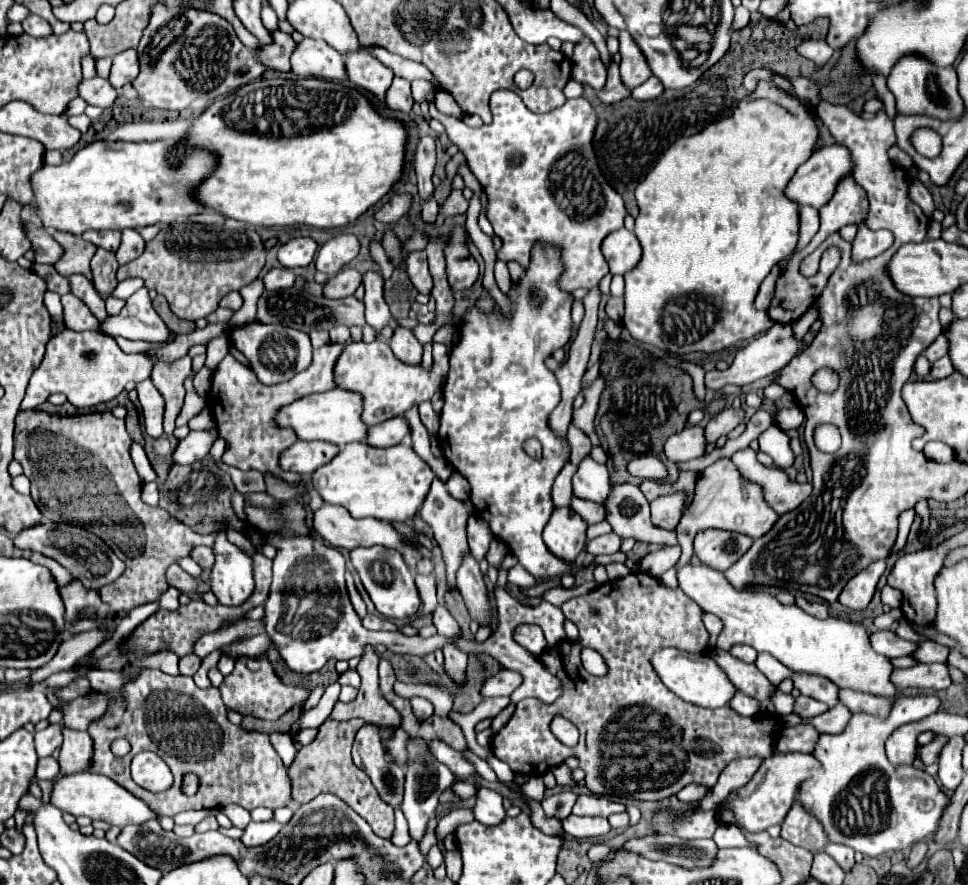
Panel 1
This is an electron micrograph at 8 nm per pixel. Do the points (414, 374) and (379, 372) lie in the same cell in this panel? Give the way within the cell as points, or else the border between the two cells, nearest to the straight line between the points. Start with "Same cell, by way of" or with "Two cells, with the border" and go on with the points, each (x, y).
Same cell, by way of (397, 374)

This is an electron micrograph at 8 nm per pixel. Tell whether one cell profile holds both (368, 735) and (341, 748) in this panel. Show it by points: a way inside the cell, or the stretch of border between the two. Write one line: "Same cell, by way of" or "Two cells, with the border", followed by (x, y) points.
Two cells, with the border (364, 724), (354, 738), (352, 748), (354, 764), (369, 776), (379, 797), (394, 810)

